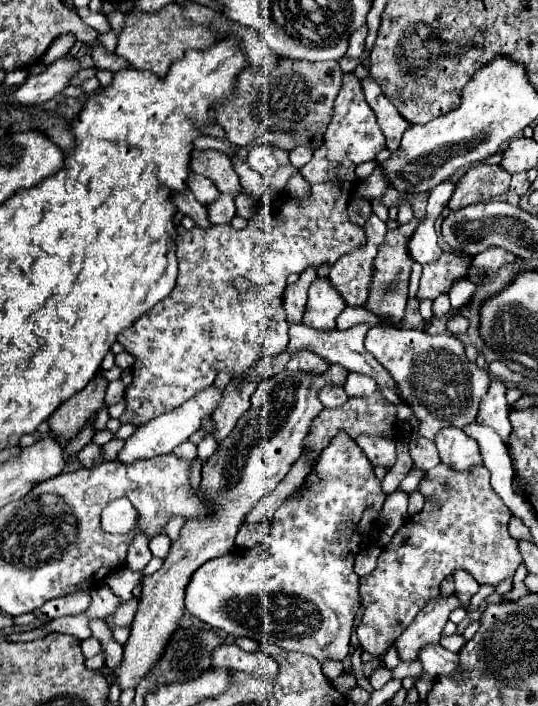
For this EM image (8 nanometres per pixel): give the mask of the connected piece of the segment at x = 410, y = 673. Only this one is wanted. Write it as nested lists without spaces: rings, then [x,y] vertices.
[[[417,661],[400,662],[400,664],[393,669],[392,679],[403,680],[406,677],[415,677],[422,673],[423,668],[421,663],[417,663]]]

